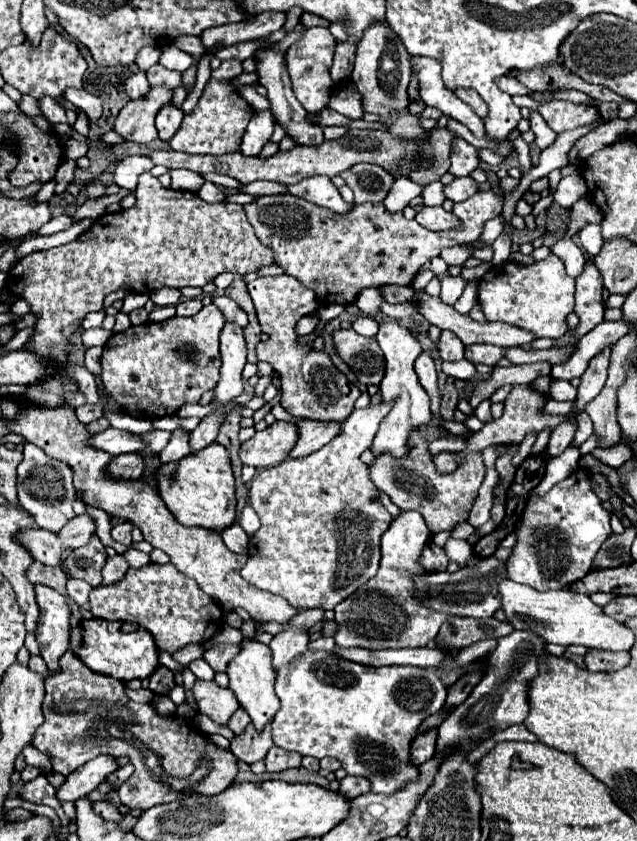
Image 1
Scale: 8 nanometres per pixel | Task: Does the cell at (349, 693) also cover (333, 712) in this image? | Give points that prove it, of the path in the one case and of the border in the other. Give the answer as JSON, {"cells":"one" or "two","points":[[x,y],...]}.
{"cells":"one","points":[[335,714]]}

